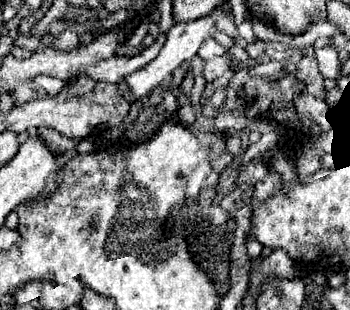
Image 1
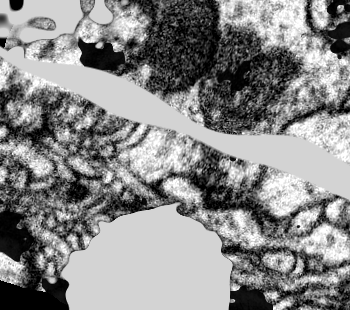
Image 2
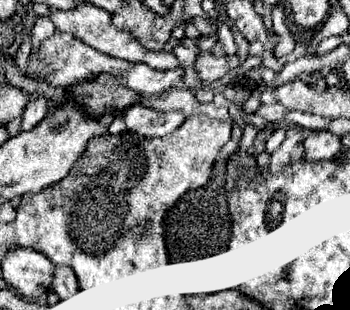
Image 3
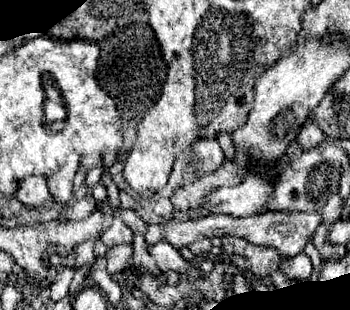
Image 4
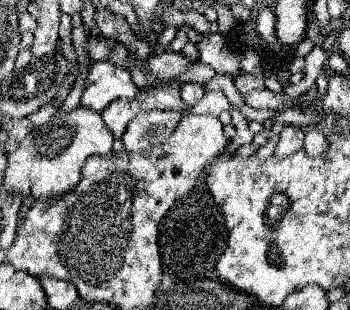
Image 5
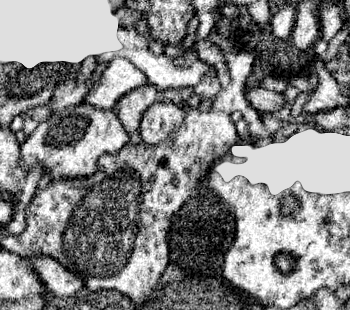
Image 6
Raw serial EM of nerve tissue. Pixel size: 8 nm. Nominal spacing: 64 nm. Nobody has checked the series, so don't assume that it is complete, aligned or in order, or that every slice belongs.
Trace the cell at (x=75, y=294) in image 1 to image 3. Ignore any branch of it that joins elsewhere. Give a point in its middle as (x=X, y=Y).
(x=28, y=273)

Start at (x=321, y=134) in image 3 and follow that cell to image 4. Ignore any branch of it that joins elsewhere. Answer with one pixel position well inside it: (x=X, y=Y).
(x=34, y=192)

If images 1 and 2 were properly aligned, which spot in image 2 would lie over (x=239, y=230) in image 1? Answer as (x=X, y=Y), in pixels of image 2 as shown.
(x=153, y=32)

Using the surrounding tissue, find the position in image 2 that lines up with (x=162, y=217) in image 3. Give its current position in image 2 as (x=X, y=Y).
(x=213, y=66)

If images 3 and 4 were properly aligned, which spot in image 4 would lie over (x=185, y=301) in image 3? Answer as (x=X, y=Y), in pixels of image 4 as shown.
(x=138, y=16)

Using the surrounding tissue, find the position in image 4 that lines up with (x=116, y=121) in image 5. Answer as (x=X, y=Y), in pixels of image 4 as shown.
(x=230, y=163)

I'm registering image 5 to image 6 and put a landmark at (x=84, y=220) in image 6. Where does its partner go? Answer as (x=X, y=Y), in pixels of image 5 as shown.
(x=74, y=229)

